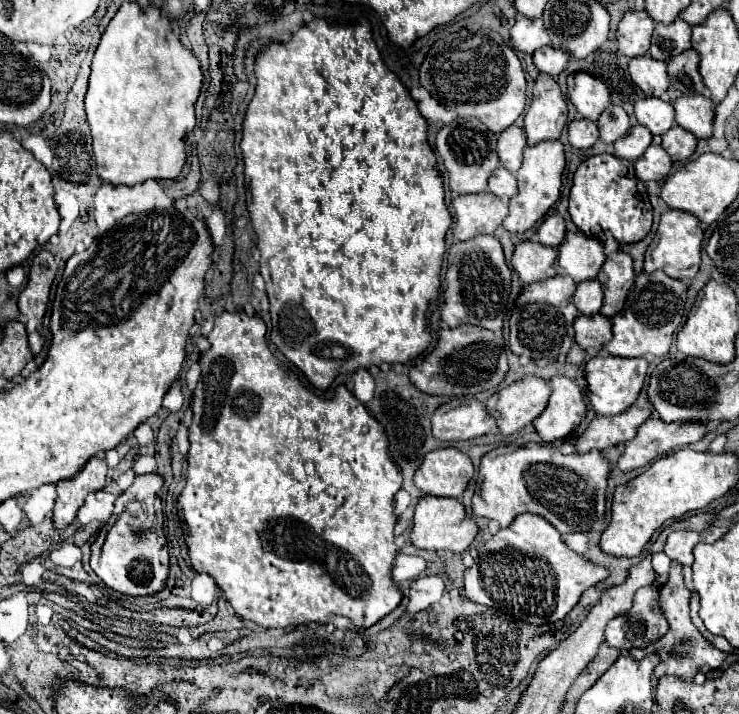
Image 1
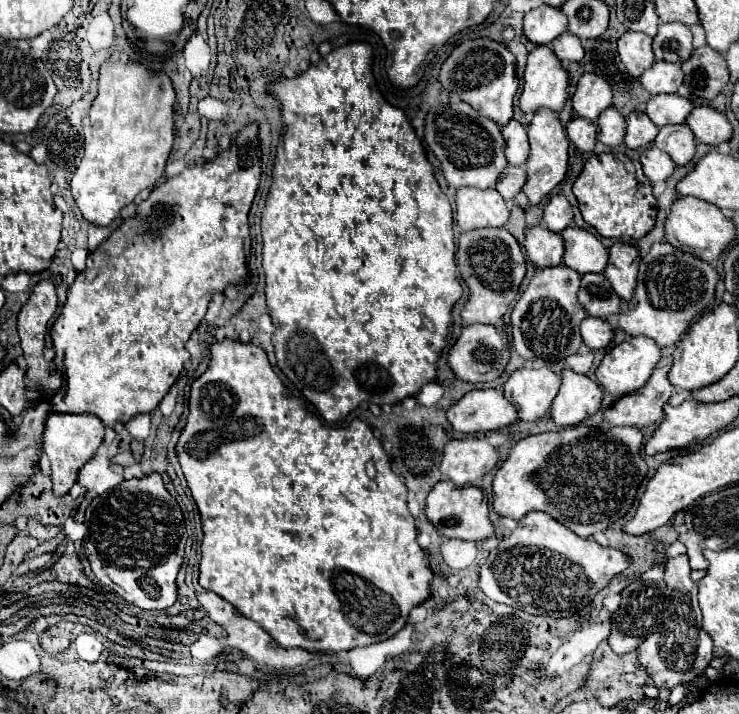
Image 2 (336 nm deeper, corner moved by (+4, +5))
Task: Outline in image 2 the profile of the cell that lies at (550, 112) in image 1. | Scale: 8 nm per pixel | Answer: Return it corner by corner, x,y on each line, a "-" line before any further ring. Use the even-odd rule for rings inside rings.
537,45
527,59
525,87
519,97
521,109
525,113
533,113
537,107
549,107
559,113
567,97
569,73
547,45

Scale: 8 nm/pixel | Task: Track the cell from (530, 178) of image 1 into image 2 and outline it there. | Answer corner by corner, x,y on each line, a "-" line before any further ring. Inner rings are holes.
545,107
535,111
533,121
527,127
527,133
529,133
529,143
531,143
531,155
527,159
527,183
523,185
523,191
529,197
529,203
537,205
545,195
549,195
549,191
555,185
559,185
565,179
567,163
569,163
569,141
559,121
559,115

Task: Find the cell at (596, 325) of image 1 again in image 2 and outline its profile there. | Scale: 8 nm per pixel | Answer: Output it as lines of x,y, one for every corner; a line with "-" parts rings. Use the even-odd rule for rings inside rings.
587,317
585,321
581,321
581,337
583,337
583,343
591,351
599,351
599,349
609,347
615,333
613,333
613,327
607,319

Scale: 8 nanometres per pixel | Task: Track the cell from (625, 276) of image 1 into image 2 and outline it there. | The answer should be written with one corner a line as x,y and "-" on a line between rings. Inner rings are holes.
615,243
609,249
609,265
603,275
611,281
615,293
623,301
631,301
637,285
639,251
631,243

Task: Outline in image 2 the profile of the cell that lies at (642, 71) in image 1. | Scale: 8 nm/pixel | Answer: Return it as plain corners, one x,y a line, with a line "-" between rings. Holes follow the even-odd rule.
657,61
651,69
647,69
641,77
641,85
651,93
677,93
683,85
683,71
679,65
665,65
665,61

